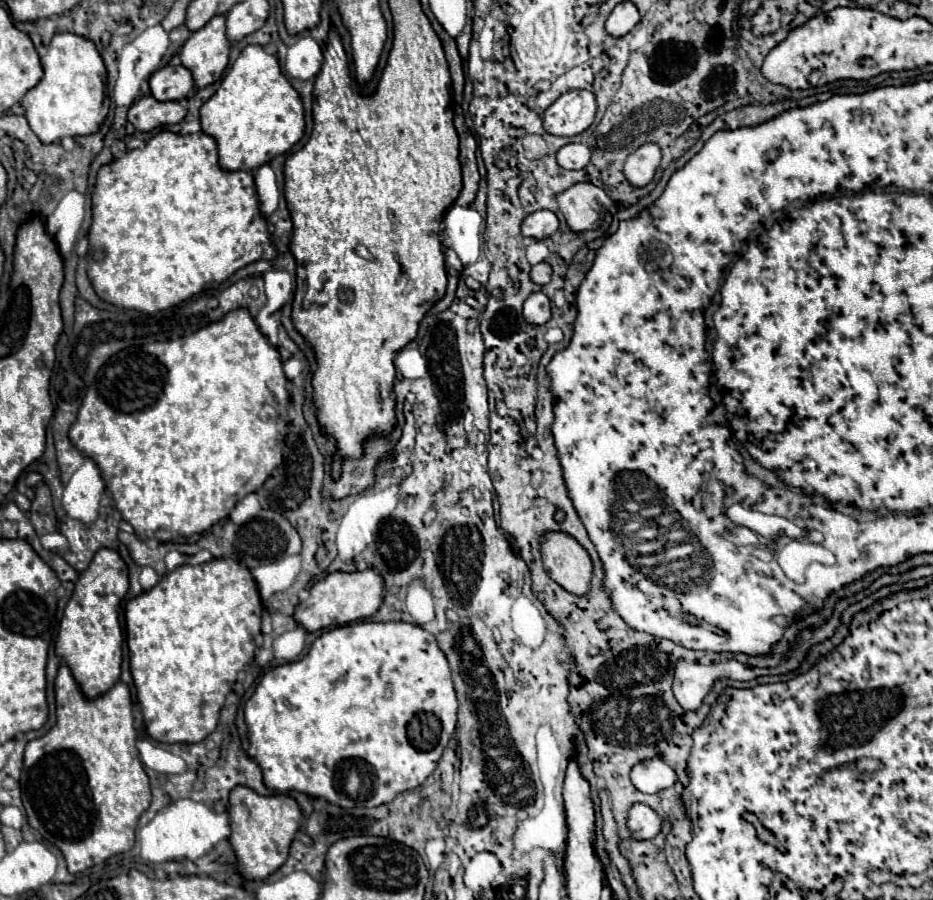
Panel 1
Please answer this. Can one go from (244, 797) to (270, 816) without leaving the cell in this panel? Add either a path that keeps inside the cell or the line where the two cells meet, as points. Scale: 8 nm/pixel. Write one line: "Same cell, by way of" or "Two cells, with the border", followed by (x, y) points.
Same cell, by way of (259, 803)

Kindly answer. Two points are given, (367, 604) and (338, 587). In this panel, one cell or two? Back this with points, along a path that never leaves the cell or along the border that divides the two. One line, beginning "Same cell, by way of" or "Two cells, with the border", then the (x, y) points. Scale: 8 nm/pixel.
Same cell, by way of (353, 596)

